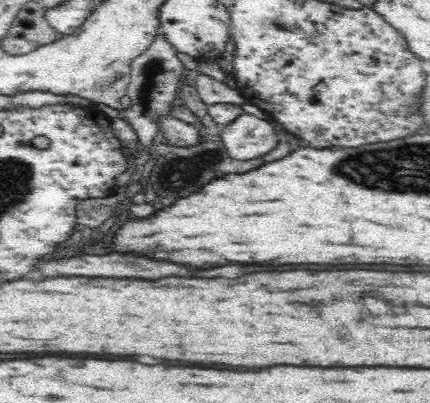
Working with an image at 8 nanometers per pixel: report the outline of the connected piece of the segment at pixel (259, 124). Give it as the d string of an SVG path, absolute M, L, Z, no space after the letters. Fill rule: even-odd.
M243 110L220 131L220 141L230 156L248 159L270 151L277 143L270 123Z

